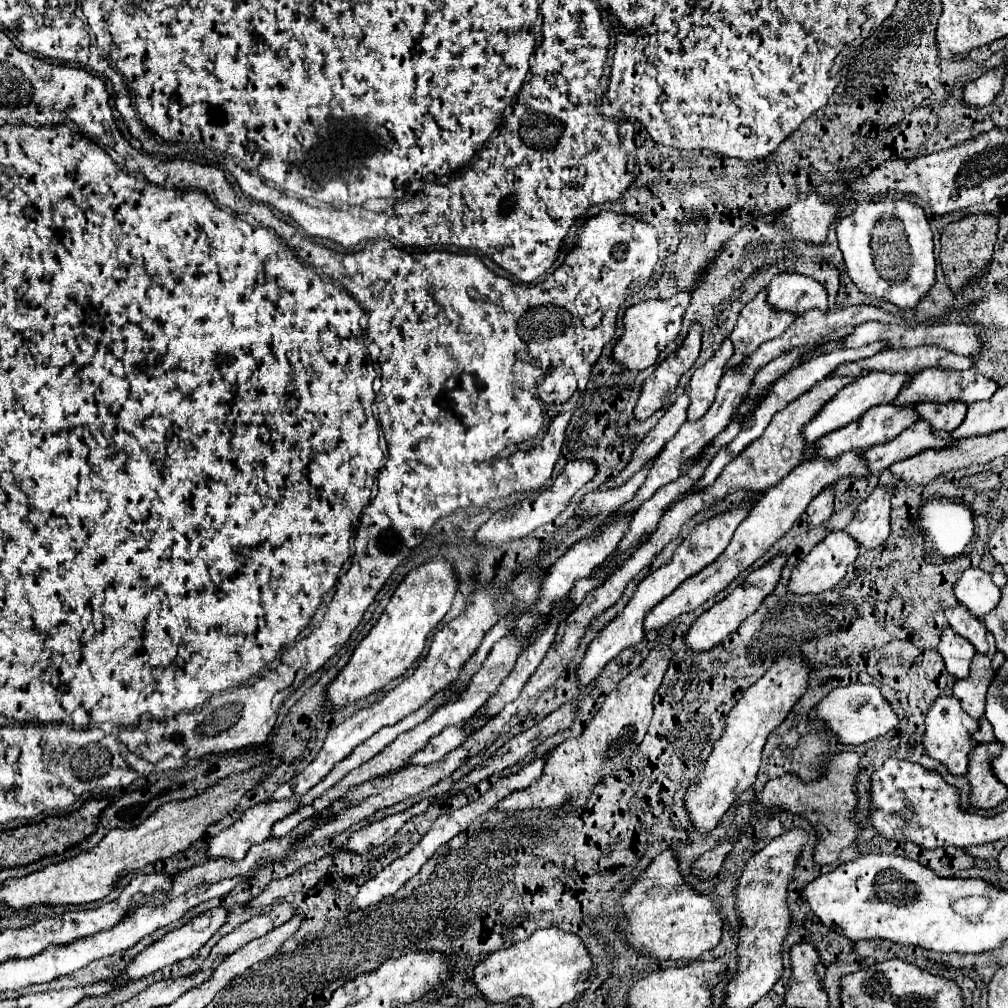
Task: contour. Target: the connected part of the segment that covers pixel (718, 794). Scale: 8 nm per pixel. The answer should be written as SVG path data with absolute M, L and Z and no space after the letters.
M802 654L780 656L774 666L756 684L752 684L730 710L720 740L714 744L714 750L708 756L702 772L690 782L684 794L684 806L696 832L712 832L734 800L754 784L766 738L786 720L788 712L806 692L808 674L810 666L804 662Z

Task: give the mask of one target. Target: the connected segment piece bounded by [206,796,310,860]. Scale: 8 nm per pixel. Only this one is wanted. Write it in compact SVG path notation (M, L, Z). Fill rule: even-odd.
M308 796L304 798L284 798L284 800L266 800L266 802L260 802L252 808L248 808L242 818L238 818L232 826L224 828L222 832L218 832L214 838L210 838L208 842L208 850L206 850L206 858L208 860L218 860L218 858L226 858L226 860L242 860L246 856L246 852L254 846L254 844L260 844L264 842L266 838L270 838L270 832L272 832L272 824L276 824L276 820L282 820L284 816L288 816L290 812L294 812L298 806L302 806L306 800L310 800Z

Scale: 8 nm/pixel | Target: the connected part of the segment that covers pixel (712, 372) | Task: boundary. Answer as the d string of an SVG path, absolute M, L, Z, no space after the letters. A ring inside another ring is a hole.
M724 340L720 348L714 352L714 356L706 364L696 368L688 386L688 394L690 394L688 420L700 420L708 412L708 408L712 406L712 400L716 398L720 376L724 374L726 362L730 358L732 358L732 342Z

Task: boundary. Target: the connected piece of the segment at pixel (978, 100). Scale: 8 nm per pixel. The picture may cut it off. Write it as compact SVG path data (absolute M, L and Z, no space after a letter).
M1002 66L1002 68L986 72L984 76L980 76L974 82L968 82L966 90L964 90L964 102L970 104L972 108L988 106L1000 92L1004 76L1006 76L1006 68Z

